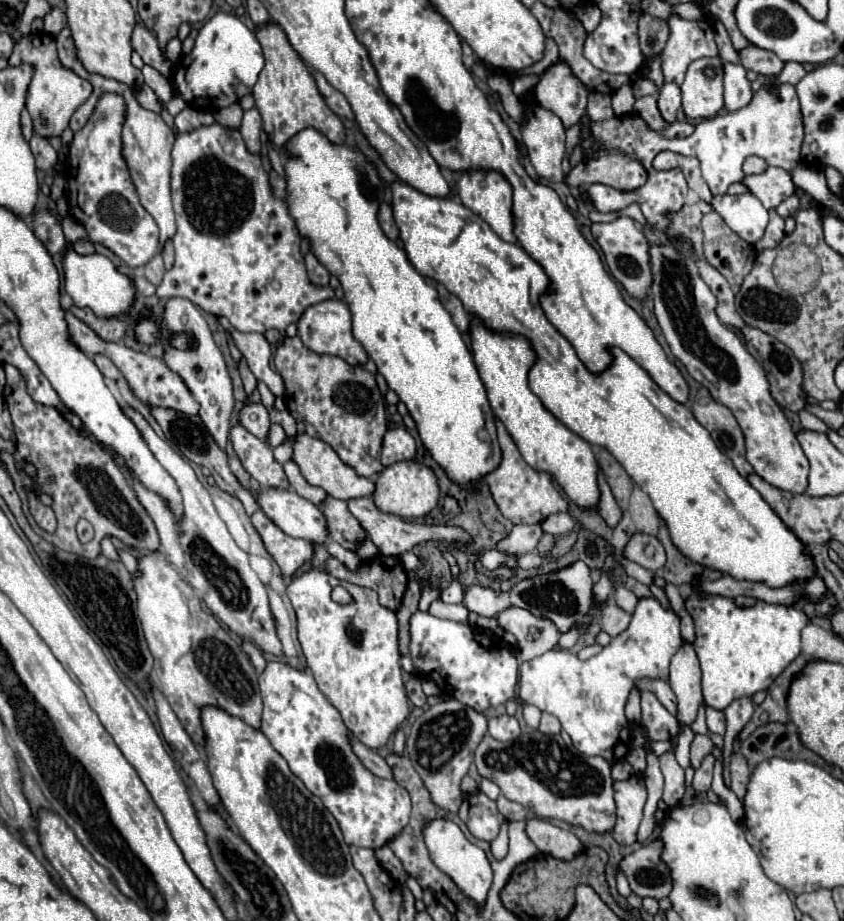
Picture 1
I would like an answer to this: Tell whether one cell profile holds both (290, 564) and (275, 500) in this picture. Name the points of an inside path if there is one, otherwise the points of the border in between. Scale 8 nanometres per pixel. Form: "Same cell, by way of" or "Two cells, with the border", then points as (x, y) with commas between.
Two cells, with the border (260, 510), (287, 535), (306, 539), (315, 545)

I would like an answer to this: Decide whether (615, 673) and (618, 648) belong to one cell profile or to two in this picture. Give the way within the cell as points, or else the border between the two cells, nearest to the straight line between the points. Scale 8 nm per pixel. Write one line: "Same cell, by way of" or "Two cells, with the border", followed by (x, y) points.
Same cell, by way of (615, 661)

